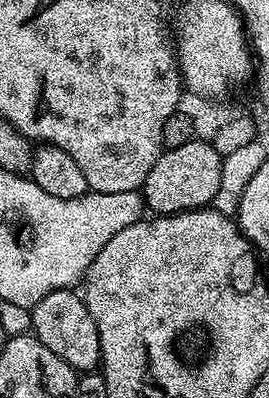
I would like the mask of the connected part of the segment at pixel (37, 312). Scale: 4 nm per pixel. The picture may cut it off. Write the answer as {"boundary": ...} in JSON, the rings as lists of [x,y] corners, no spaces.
{"boundary":[[[66,289],[47,293],[43,301],[39,301],[32,308],[32,334],[37,336],[55,357],[67,361],[78,373],[93,373],[98,370],[101,362],[101,342],[99,329],[87,309],[84,298],[76,290]]]}

